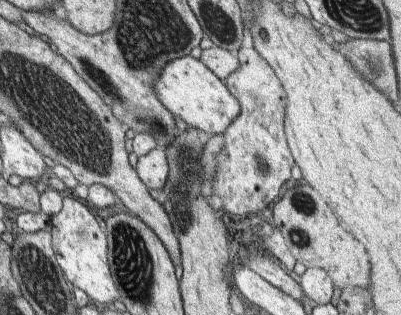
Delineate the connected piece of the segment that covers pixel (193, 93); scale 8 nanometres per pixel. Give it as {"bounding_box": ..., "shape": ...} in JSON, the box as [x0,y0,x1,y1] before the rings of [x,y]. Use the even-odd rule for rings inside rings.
{"bounding_box":[152,55,240,137],"shape":[[[191,55],[168,62],[152,84],[159,102],[189,127],[197,129],[206,137],[224,134],[230,124],[240,115],[239,101],[231,94],[226,83],[215,76],[206,64]]]}

